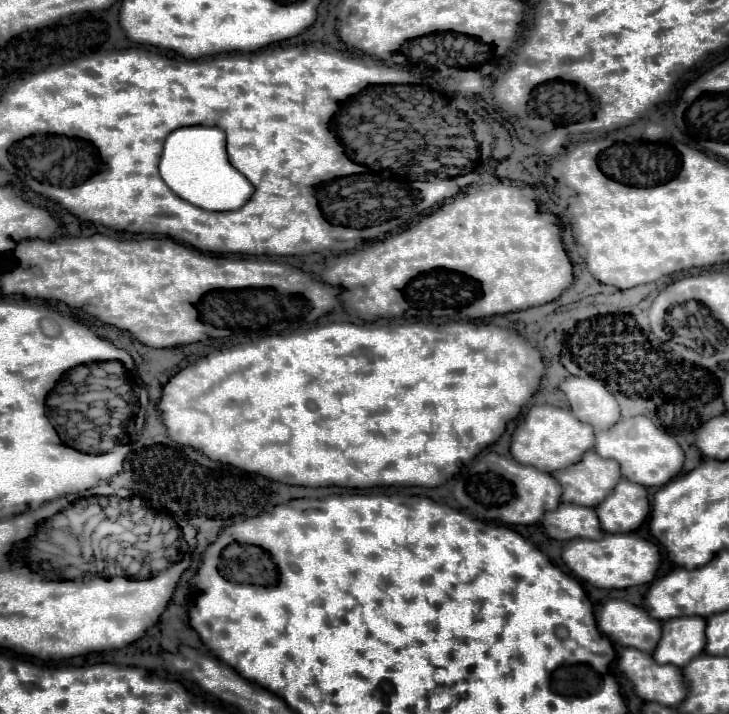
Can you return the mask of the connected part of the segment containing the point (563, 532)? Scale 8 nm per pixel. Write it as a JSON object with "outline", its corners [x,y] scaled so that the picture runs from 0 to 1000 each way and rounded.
{"outline":[[[768,704],[763,716],[746,721],[743,730],[752,752],[765,758],[782,758],[790,752],[798,755],[826,755],[829,744],[820,738],[820,721],[815,710],[793,710]]]}

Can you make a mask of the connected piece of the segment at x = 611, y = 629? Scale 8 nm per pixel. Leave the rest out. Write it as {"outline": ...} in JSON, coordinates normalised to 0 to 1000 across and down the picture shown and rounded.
{"outline":[[[853,839],[829,845],[820,861],[820,881],[845,903],[870,906],[886,915],[894,915],[908,892],[908,873],[903,873],[903,867],[892,867],[883,850]]]}

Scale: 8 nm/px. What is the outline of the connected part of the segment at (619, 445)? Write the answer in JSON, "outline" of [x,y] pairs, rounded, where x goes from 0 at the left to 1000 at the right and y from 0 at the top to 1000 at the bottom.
{"outline":[[[875,581],[848,590],[837,604],[818,606],[815,632],[829,643],[842,643],[853,654],[853,668],[886,682],[908,682],[925,671],[938,651],[938,632],[930,618],[914,604],[903,601],[894,587]]]}

